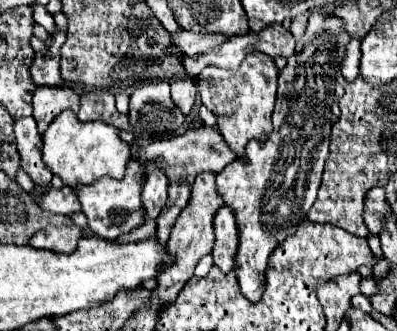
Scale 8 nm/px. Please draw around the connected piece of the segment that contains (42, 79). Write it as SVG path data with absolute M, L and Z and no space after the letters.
M55 30L53 40L47 42L51 54L49 56L35 54L35 62L31 66L31 78L37 86L61 86L61 84L65 84L65 80L61 78L61 72L59 72L59 60L61 60L59 48L65 44L65 36L67 36L67 32Z

